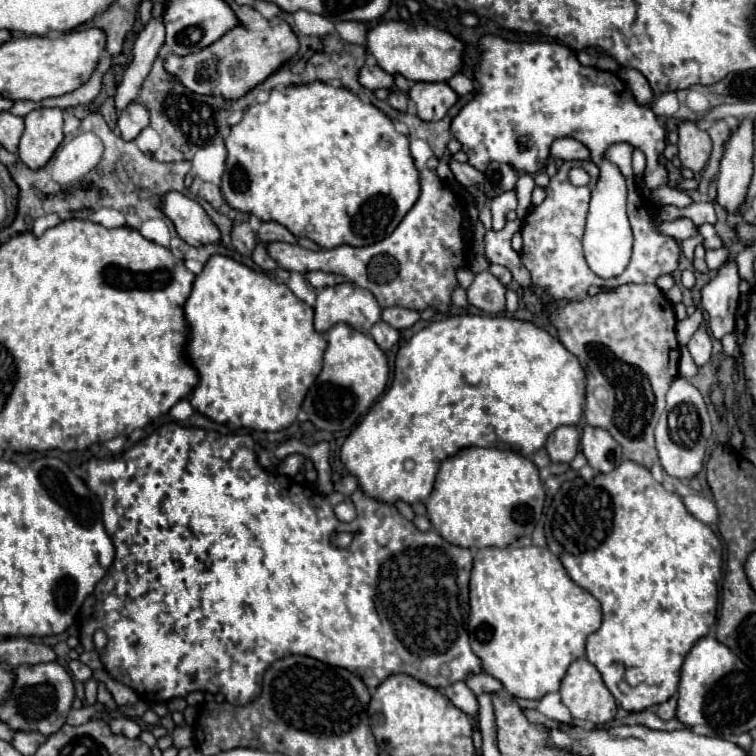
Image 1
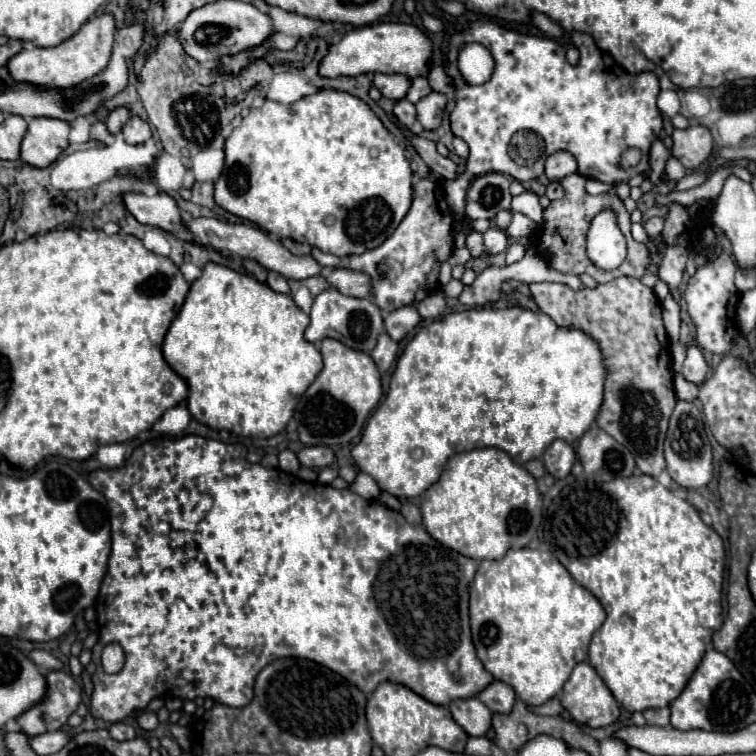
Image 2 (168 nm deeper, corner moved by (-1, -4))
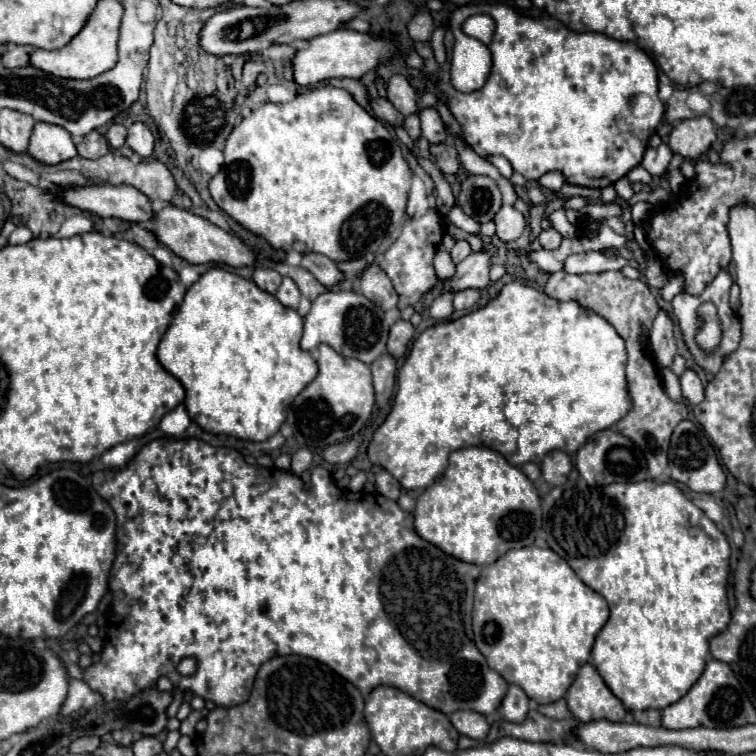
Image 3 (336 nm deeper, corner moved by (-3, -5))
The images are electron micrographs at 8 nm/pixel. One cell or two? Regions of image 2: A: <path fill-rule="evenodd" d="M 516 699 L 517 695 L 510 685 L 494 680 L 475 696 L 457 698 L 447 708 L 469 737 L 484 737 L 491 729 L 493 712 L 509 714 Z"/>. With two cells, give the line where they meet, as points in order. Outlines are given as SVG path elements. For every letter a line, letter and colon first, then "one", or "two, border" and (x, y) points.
A: two, border (474, 696), (483, 703), (492, 712)

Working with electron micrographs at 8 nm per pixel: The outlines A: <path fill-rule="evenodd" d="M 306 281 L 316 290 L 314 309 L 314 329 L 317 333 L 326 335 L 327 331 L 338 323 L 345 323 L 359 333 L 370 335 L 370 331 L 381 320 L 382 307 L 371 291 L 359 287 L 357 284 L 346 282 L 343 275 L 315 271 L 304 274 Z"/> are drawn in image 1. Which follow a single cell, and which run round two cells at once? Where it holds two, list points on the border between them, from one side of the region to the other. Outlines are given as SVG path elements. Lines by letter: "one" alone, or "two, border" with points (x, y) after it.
A: two, border (345, 282), (324, 286), (316, 290)

